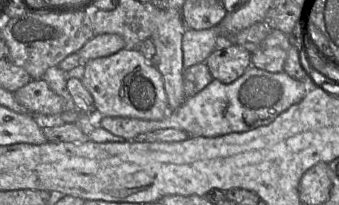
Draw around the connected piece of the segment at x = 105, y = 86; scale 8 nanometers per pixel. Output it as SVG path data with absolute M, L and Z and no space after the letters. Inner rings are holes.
M124 48L115 54L85 62L82 84L91 93L98 116L160 120L170 110L163 77L138 49Z

